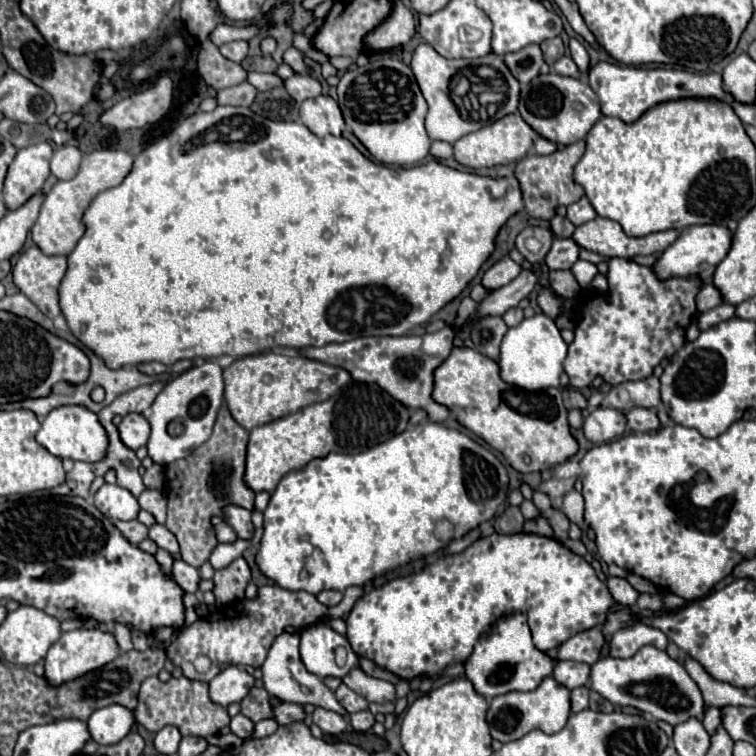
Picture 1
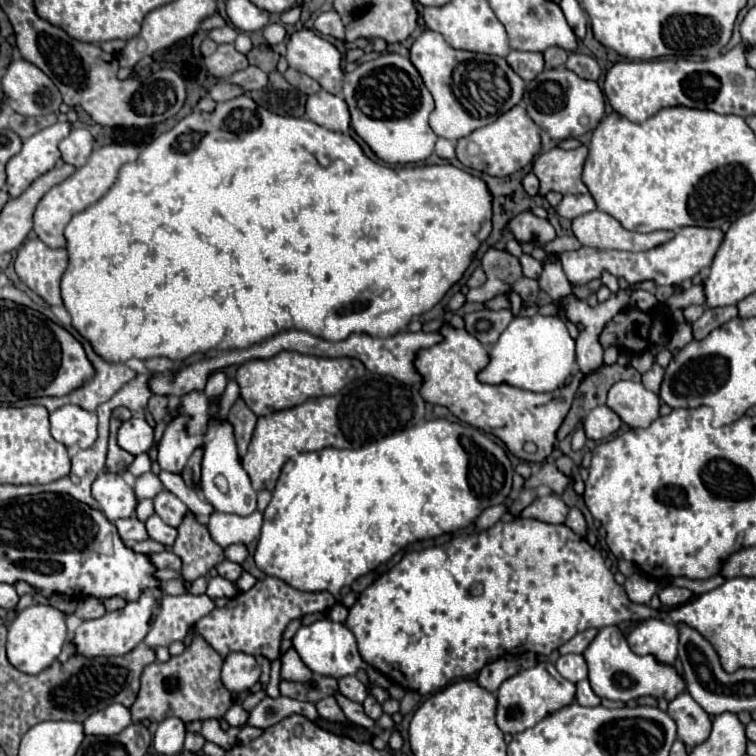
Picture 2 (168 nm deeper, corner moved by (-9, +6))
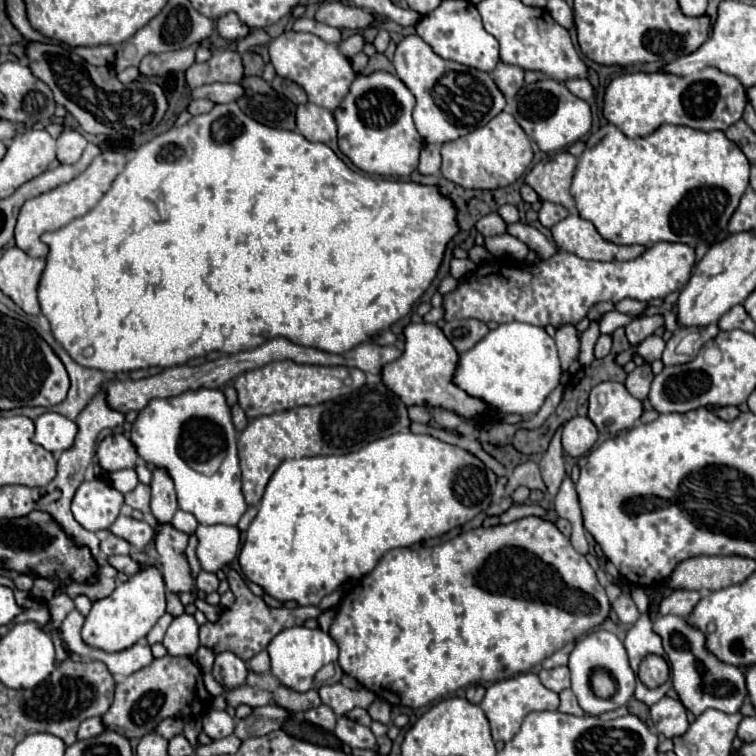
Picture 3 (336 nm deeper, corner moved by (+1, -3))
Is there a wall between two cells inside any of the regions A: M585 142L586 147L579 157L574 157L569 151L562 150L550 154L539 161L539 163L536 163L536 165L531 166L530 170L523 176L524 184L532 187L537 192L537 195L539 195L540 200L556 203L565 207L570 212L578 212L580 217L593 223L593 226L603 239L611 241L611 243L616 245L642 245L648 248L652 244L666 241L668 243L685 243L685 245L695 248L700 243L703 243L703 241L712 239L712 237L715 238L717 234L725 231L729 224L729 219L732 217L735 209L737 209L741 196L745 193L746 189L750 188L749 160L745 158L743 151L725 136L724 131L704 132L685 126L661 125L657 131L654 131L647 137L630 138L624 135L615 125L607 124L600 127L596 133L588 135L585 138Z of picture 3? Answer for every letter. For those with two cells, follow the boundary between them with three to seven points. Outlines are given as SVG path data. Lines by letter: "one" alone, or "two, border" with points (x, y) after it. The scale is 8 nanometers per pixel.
A: two, border (578, 157), (569, 187), (576, 211)

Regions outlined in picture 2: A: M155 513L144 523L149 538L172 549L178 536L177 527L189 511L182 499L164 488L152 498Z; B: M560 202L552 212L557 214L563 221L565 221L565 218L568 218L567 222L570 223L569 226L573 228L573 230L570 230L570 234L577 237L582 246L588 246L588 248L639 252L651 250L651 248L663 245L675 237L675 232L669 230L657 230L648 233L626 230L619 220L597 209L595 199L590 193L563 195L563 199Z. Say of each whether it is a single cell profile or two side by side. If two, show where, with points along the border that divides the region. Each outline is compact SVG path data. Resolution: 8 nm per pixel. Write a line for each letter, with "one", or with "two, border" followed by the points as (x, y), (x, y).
A: two, border (154, 514), (156, 513), (176, 529)
B: two, border (596, 209), (574, 217), (569, 222)

